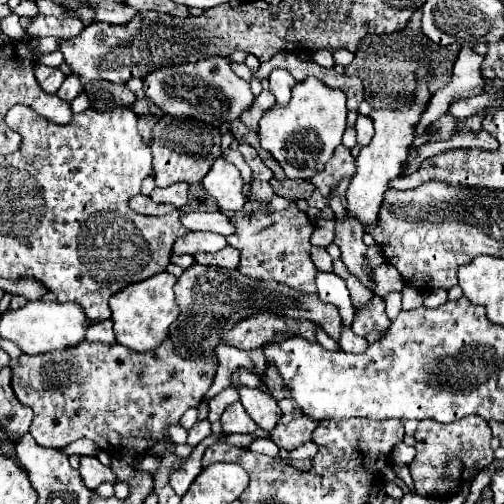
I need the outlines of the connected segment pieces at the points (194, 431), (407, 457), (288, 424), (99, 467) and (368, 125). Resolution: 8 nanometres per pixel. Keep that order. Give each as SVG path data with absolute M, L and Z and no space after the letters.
M200 420L200 422L196 422L190 430L188 430L188 440L186 440L186 444L190 444L190 446L198 446L204 438L208 438L210 436L210 422L208 420Z
M400 442L400 444L398 444L398 446L392 450L392 454L390 454L388 462L390 462L392 466L408 466L413 461L415 455L416 450L413 446L409 446L404 444L404 442Z
M270 376L270 388L274 388L272 396L282 408L282 424L278 424L274 432L270 432L270 440L280 450L292 452L312 438L312 432L318 426L318 422L298 412L298 406L286 396L286 392L282 392L282 388L278 388L278 376Z
M80 456L80 476L90 490L98 488L98 484L102 484L102 482L116 484L114 472L108 466L100 464L100 460L96 456Z
M360 114L354 128L356 128L356 132L358 132L358 144L360 144L360 146L366 146L374 135L372 120L368 118L368 116L362 116L362 114Z

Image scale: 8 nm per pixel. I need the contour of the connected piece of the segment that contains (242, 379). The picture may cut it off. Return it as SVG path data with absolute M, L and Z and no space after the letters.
M239 367L234 374L232 374L231 382L236 388L238 388L239 385L250 388L259 388L261 386L258 377L244 367Z

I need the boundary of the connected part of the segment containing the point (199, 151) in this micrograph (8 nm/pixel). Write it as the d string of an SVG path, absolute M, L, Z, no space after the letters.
M166 114L154 126L152 152L156 172L154 178L160 188L166 188L174 182L202 182L202 178L210 172L214 160L220 158L220 130L194 118L176 118Z

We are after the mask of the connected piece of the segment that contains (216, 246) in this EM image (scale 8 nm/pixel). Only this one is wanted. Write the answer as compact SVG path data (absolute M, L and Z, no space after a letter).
M188 232L174 242L174 254L194 254L194 252L218 252L226 246L226 238L214 232Z

